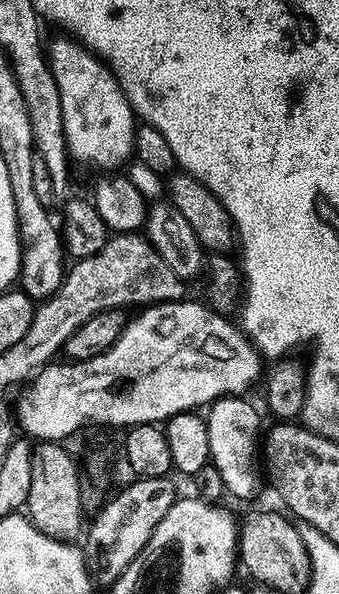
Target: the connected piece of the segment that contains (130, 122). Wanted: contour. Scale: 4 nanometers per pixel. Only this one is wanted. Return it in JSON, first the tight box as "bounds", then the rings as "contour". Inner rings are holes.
{"bounds":[48,36,136,172],"contour":[[[61,36],[48,46],[48,59],[51,72],[59,86],[60,100],[63,101],[63,124],[66,133],[69,156],[75,163],[86,162],[102,170],[100,172],[118,172],[134,151],[136,115],[130,107],[122,85],[114,71],[98,55],[87,50],[81,42],[70,36]]]}

